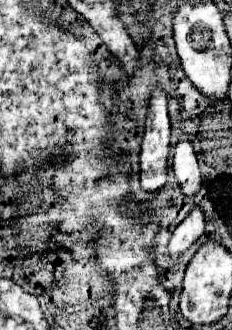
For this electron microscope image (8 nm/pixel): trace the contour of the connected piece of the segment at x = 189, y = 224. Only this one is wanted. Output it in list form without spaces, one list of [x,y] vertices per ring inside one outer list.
[[[196,206],[188,216],[186,220],[182,220],[172,238],[170,238],[170,244],[168,244],[168,250],[172,256],[180,256],[182,252],[186,252],[200,236],[204,234],[204,212],[200,210],[200,206]]]

